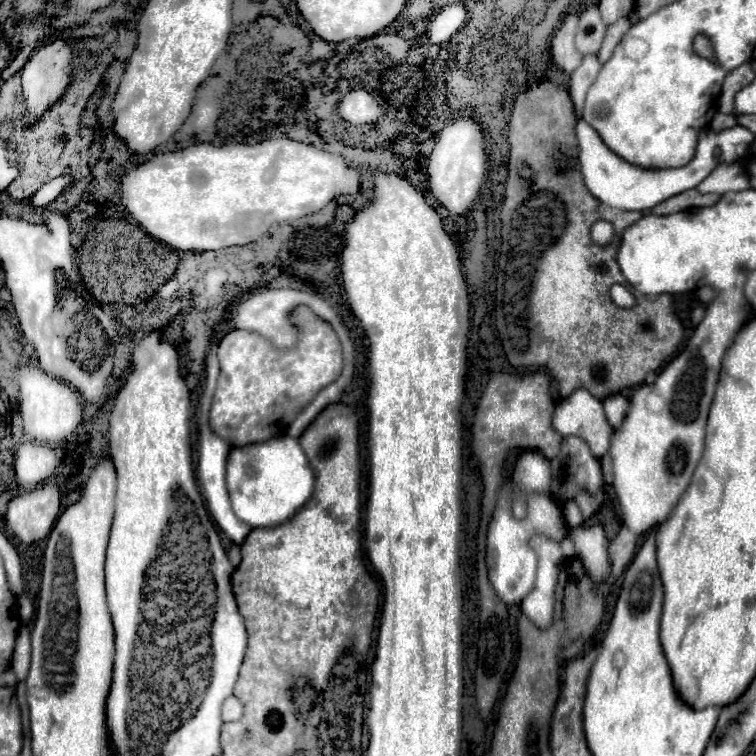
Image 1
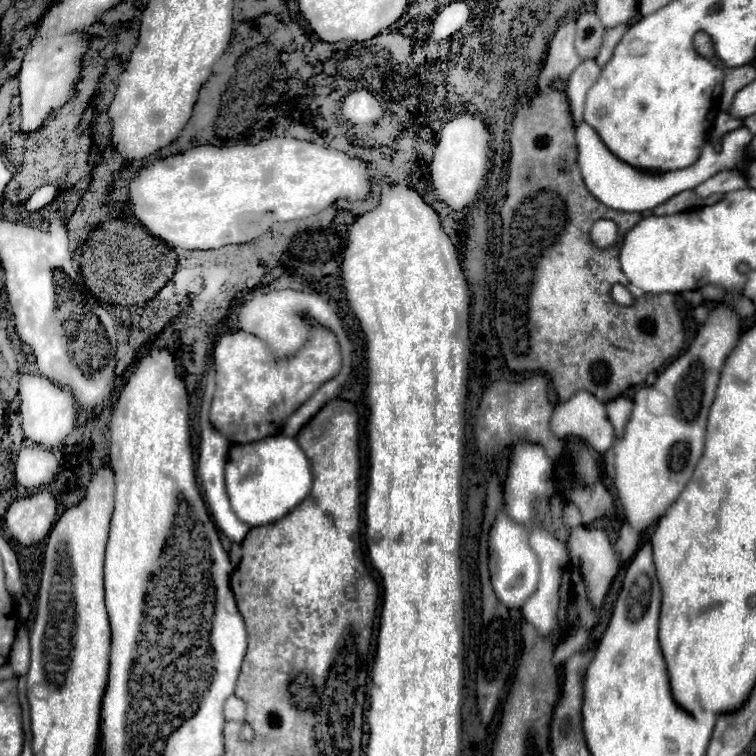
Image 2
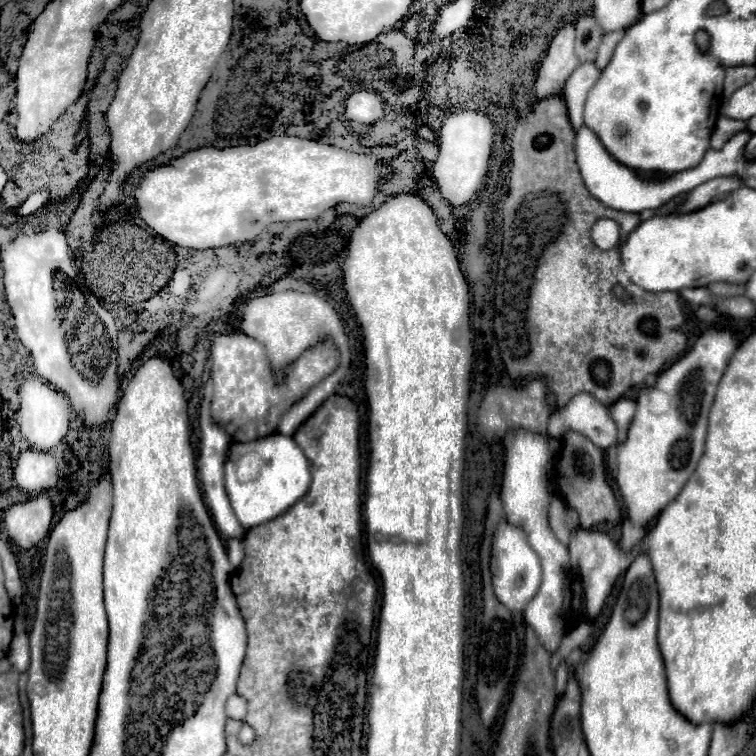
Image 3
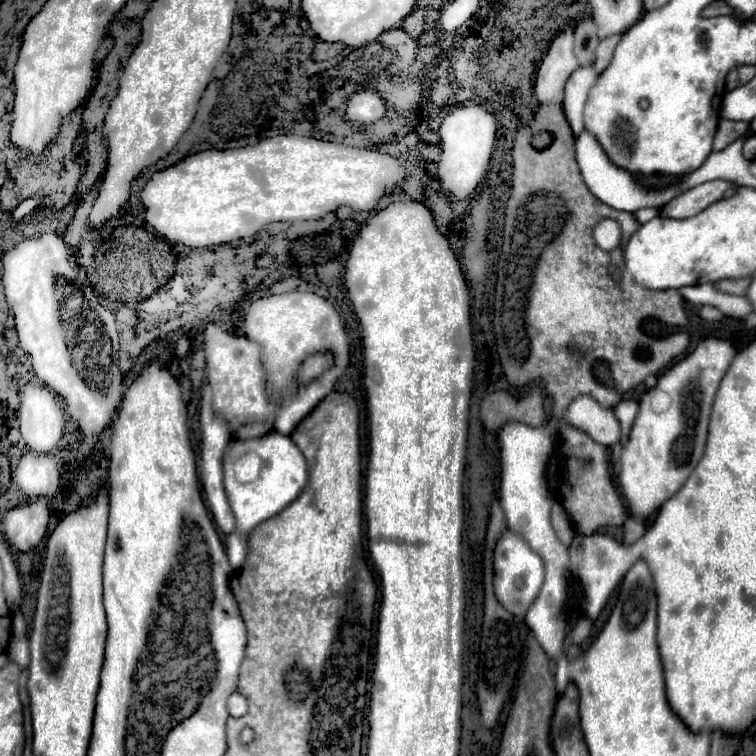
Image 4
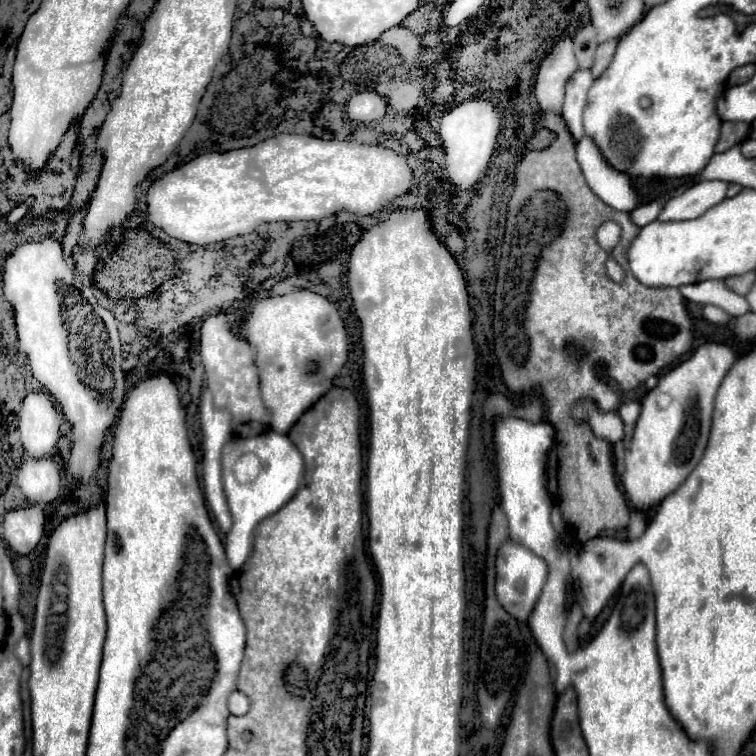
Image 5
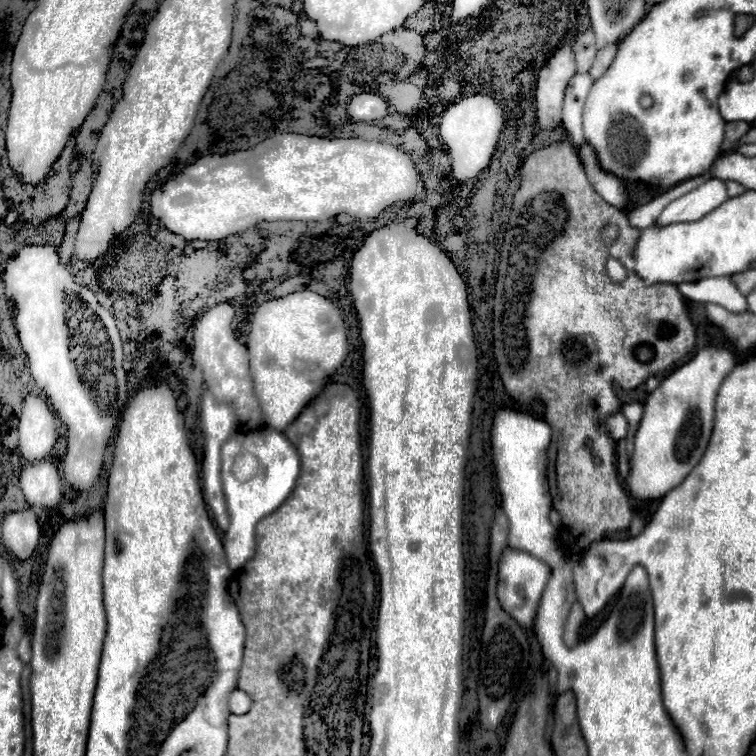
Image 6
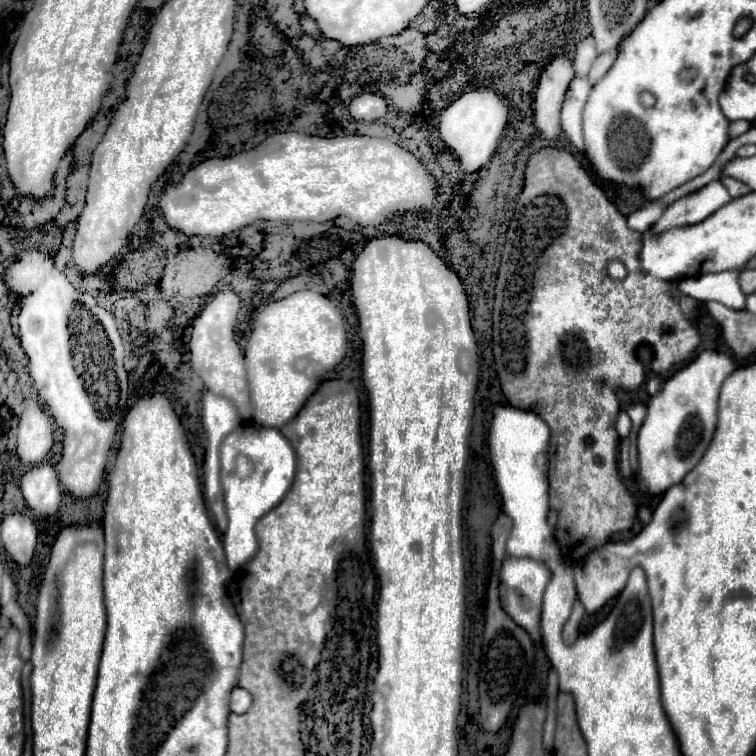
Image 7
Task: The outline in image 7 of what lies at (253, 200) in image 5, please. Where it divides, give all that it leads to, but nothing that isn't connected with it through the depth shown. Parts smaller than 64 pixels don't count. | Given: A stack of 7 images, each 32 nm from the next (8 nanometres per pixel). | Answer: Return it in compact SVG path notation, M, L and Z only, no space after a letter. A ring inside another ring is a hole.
M276 132L248 152L228 158L208 158L194 164L178 184L164 186L154 208L162 212L166 224L186 236L222 238L256 220L326 222L348 216L362 226L382 224L388 216L408 214L416 208L432 208L436 186L424 166L404 148L386 138L336 136L320 138L298 132Z

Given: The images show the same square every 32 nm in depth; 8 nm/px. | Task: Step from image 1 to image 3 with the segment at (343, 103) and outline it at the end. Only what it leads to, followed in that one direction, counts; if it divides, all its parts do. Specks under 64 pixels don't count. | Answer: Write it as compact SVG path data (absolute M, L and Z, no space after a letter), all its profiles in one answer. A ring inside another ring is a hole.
M368 90L352 92L344 102L344 118L356 124L374 124L384 116L384 104L378 94Z

